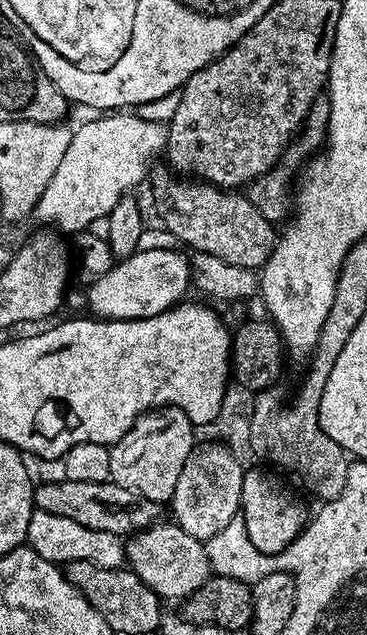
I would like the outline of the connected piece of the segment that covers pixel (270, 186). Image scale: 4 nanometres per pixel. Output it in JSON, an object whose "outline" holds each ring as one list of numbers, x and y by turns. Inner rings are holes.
{"outline":[[327,93,318,95,306,116,303,126,298,131,299,137,308,139,305,142,299,142,299,140,289,142,283,156,276,163,276,167,248,183,246,197,252,201,254,208,258,208,258,212,262,212,262,216,266,216,266,220,270,220,274,224,280,224,289,217,294,206,294,183,297,181,298,175,303,171,309,159,321,153,322,147,328,141,331,107]]}

